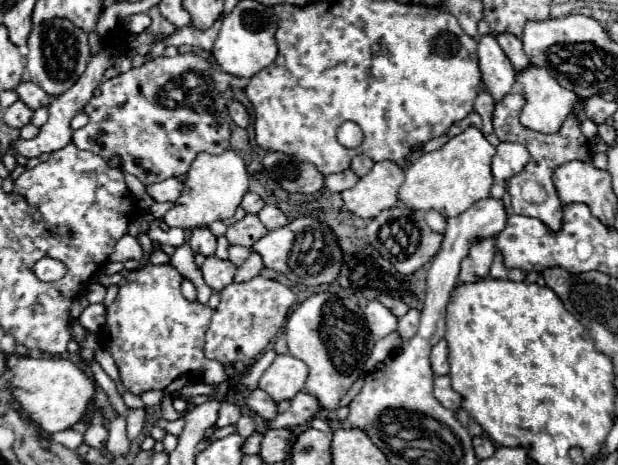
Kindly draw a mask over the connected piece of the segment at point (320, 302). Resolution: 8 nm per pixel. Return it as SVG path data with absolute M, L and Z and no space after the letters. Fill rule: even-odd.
M314 293L288 315L284 335L290 353L296 359L304 361L310 369L310 375L306 379L306 391L310 395L316 395L324 409L336 409L338 401L360 377L360 367L370 355L370 331L362 307L348 307L346 301L336 297L334 293Z

